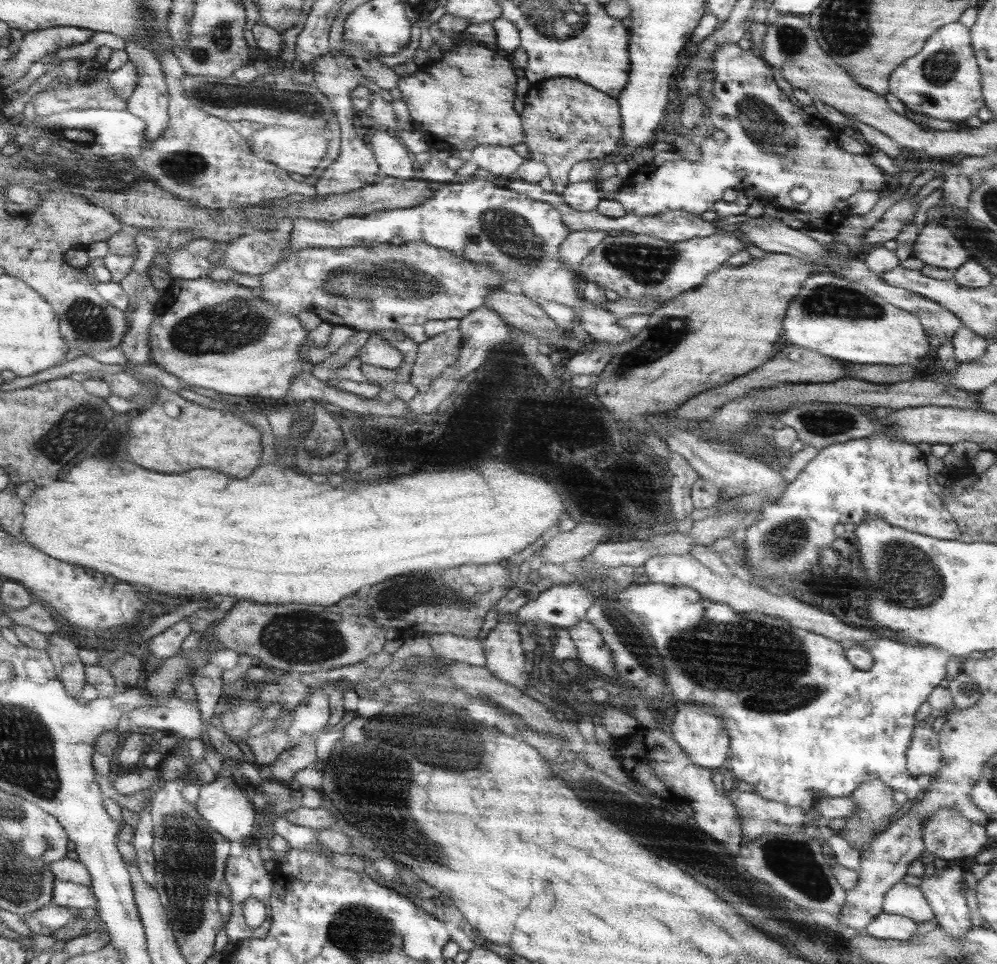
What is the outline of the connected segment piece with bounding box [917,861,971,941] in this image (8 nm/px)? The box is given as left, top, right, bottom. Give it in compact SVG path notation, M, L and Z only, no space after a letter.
M958 861L950 862L939 875L921 876L917 887L925 898L939 929L953 939L963 939L971 927L969 907L961 891L964 883L961 872L964 867Z

